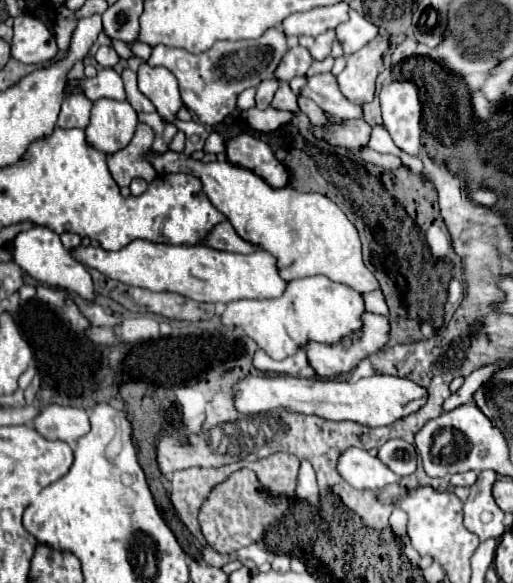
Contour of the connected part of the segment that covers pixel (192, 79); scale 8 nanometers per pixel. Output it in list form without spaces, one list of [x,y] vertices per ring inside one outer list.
[[[276,27],[276,29],[268,29],[268,31],[266,31],[262,37],[258,37],[258,39],[216,41],[216,45],[212,45],[208,51],[198,53],[198,55],[192,55],[192,53],[188,53],[188,51],[184,51],[184,49],[176,49],[176,47],[156,45],[148,63],[150,63],[150,67],[166,67],[166,69],[178,79],[180,95],[182,95],[184,105],[190,107],[204,125],[218,125],[218,123],[224,121],[226,115],[230,115],[230,113],[234,111],[236,99],[238,99],[238,95],[240,95],[244,89],[256,87],[260,81],[270,79],[270,77],[274,75],[276,67],[280,65],[282,57],[286,55],[286,51],[288,51],[286,33]]]

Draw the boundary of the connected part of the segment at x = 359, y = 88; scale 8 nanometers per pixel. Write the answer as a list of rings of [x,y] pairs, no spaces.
[[[384,33],[358,53],[346,57],[346,69],[338,75],[338,85],[348,101],[364,105],[374,99],[376,79],[384,71],[384,55],[392,47],[392,37]]]

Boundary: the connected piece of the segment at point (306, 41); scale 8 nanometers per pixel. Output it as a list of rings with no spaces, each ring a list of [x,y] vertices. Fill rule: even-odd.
[[[330,29],[330,31],[324,31],[324,33],[316,35],[316,37],[300,37],[298,41],[300,41],[302,47],[306,47],[310,51],[310,55],[314,59],[320,61],[320,59],[330,55],[330,47],[332,47],[334,39],[336,39],[336,33]]]

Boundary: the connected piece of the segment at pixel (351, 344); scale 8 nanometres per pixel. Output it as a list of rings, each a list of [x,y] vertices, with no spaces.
[[[364,313],[364,329],[360,333],[354,333],[352,337],[348,337],[348,341],[340,341],[340,345],[320,345],[320,343],[312,341],[312,345],[308,345],[308,349],[306,349],[306,355],[308,355],[310,365],[318,373],[318,377],[332,379],[332,377],[350,373],[362,359],[380,351],[388,343],[388,339],[390,339],[390,321],[382,315]]]

